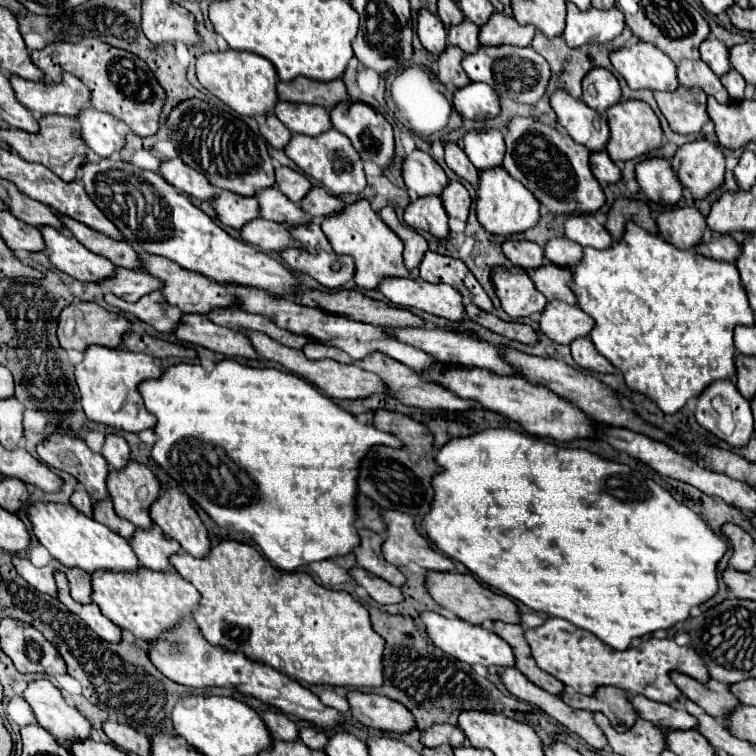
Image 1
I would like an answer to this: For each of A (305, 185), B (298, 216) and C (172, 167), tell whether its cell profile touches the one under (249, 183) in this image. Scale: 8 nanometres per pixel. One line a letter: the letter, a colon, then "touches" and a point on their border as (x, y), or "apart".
A: touches (275, 176)
B: touches (264, 188)
C: touches (201, 173)

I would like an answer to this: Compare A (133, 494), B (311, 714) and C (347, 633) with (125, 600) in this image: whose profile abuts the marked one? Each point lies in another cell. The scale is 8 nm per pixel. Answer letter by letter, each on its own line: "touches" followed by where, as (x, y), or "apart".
A: apart
B: touches (168, 627)
C: touches (192, 584)

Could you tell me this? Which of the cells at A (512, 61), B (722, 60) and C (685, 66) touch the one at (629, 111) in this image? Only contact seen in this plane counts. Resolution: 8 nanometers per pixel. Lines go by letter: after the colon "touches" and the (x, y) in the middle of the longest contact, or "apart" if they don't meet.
A: apart
B: apart
C: apart

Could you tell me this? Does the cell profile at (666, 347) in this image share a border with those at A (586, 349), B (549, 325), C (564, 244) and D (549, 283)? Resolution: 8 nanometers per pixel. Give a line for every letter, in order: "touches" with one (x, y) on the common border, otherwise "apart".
A: touches (601, 354)
B: touches (589, 315)
C: touches (580, 258)
D: touches (570, 287)

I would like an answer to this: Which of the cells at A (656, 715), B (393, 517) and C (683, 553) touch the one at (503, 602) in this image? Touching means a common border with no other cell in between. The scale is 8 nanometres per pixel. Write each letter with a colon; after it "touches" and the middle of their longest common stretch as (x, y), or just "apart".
A: apart
B: touches (440, 571)
C: touches (497, 591)

